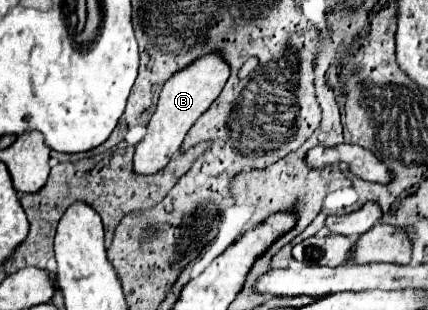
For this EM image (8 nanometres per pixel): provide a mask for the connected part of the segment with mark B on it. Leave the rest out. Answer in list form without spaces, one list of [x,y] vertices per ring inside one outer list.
[[[213,52],[195,60],[191,66],[173,74],[167,80],[159,98],[159,104],[147,124],[147,136],[135,148],[133,170],[137,170],[137,174],[143,174],[143,176],[155,174],[169,164],[169,160],[179,152],[181,142],[187,136],[189,128],[213,104],[217,94],[223,90],[227,78],[229,78],[229,66],[223,62],[219,54]]]

